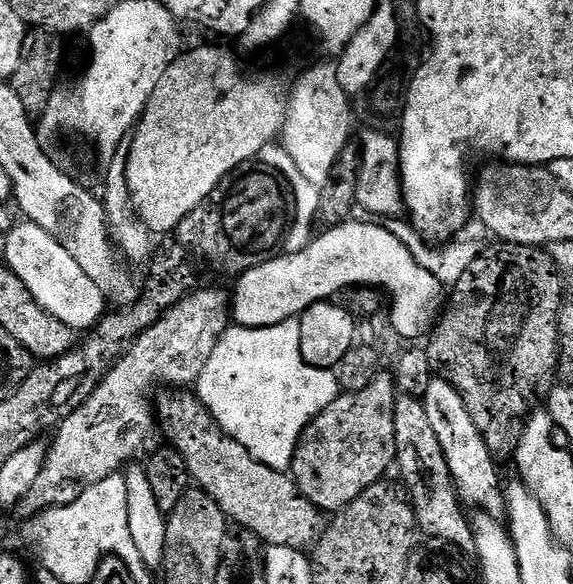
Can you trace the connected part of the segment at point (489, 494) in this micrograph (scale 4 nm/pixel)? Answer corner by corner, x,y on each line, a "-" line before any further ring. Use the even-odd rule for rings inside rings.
433,377
423,398
427,409
427,418
431,421
431,429
435,429
435,437
439,437
439,445
445,454
449,471
453,474
454,484
459,488
459,495
466,504
478,507
478,512
500,520
506,514
505,493
501,475
497,472
495,457
487,449
479,429
475,429
475,421
471,421
471,413
463,405
463,397
446,379

